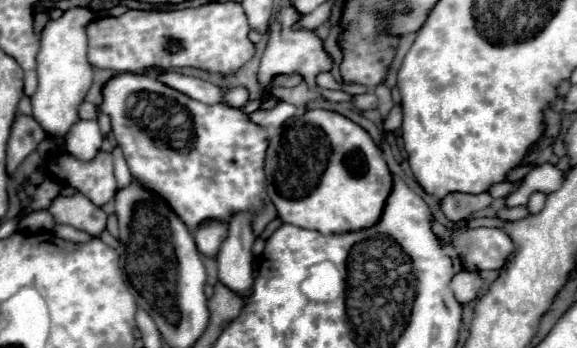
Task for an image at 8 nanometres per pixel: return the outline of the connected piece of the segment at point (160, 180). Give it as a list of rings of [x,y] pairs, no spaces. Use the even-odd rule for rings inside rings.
[[[120,73],[104,83],[100,111],[106,113],[112,121],[112,133],[124,151],[124,159],[132,171],[132,177],[148,189],[160,193],[190,229],[196,229],[206,219],[228,221],[230,215],[238,211],[254,209],[254,233],[260,235],[266,223],[276,217],[276,209],[266,197],[264,179],[264,155],[268,147],[268,133],[264,127],[250,123],[240,109],[222,103],[204,105],[176,89],[166,87],[154,77]]]

